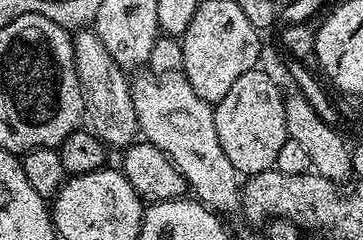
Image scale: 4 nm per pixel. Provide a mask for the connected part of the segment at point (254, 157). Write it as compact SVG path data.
M256 66L250 68L245 74L241 74L241 78L233 82L229 94L225 94L225 98L221 98L221 102L214 105L217 138L221 142L221 150L225 150L229 162L233 162L233 166L240 174L268 171L275 163L277 150L281 150L281 146L285 146L285 142L289 139L285 126L284 93L279 92L274 78L269 73L262 72L261 69L262 67Z

